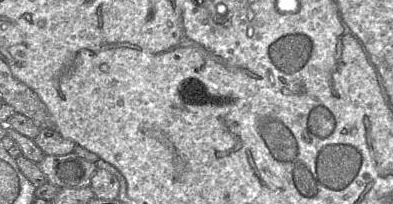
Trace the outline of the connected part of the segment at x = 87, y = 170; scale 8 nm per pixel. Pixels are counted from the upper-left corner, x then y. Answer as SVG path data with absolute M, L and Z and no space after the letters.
M75 152L64 155L45 155L38 163L49 183L59 188L89 187L91 178L97 170L95 163L90 162Z

